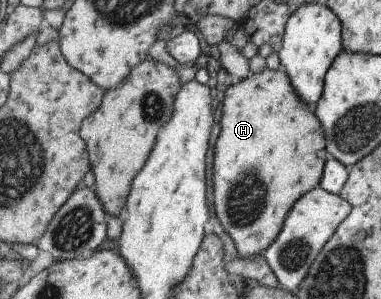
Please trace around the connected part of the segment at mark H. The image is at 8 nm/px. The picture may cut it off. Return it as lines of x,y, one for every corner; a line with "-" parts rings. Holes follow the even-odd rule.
265,67
259,73
250,72
244,79
236,80
232,86
227,88
223,99
219,137
218,145
214,149
216,213
224,229
234,239
240,259
250,259
267,249
268,245
274,241
286,214
295,205
295,201
319,183
326,160
324,131
311,106
300,101
300,97
296,97
296,91
292,83
288,81
284,69
279,67
277,70
270,70
-
240,183
256,183
256,187
244,185
244,193
240,199
240,187
242,187
-
246,191
258,193
258,199
256,199
258,205
254,209
256,213
252,211
252,205
250,209
244,207
246,203
252,201
244,197

